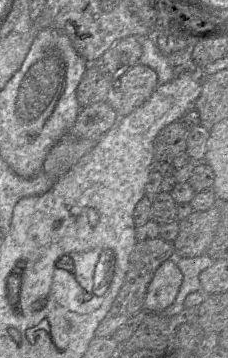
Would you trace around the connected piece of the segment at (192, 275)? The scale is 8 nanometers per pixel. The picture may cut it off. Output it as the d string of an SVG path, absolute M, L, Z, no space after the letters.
M207 253L192 258L176 257L177 266L182 272L182 283L174 302L160 313L172 316L180 312L184 308L185 297L193 291L201 290L199 275L212 261Z

